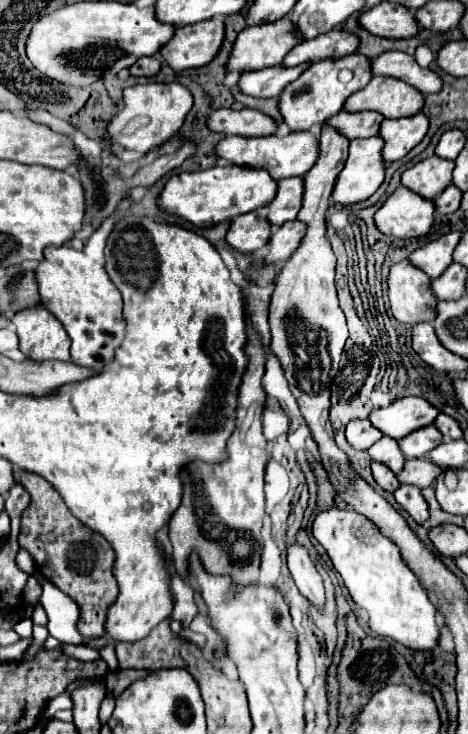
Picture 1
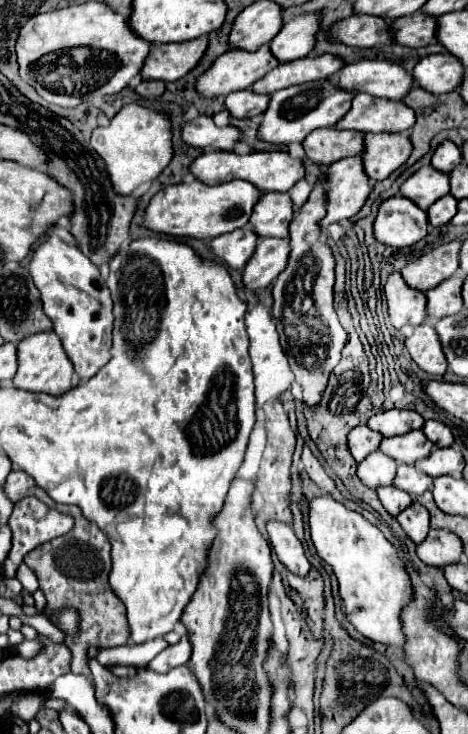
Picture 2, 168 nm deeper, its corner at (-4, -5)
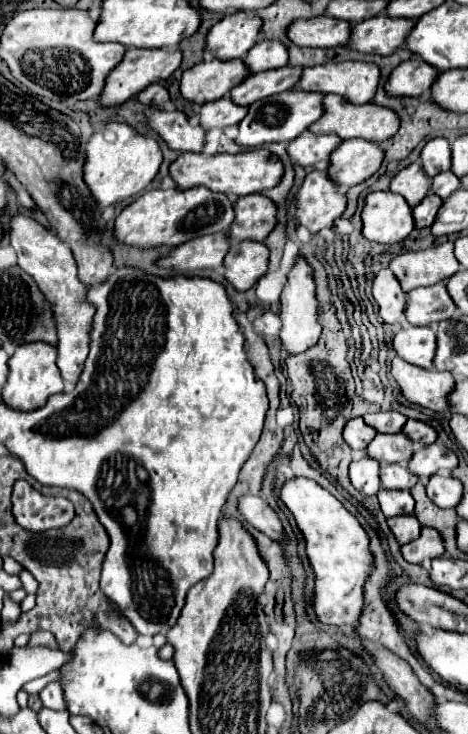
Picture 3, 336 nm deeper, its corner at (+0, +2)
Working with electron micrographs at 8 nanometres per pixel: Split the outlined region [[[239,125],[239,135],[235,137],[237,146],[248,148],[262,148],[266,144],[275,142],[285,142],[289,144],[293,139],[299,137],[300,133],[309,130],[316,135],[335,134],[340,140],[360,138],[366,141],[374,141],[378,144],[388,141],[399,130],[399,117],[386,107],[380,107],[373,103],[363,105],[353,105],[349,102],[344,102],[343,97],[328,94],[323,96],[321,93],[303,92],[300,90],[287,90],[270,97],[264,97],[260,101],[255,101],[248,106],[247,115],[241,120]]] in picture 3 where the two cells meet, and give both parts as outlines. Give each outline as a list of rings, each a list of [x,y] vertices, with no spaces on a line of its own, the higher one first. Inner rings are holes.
[[[287,90],[270,97],[264,97],[248,106],[247,115],[239,125],[239,135],[235,137],[237,146],[248,148],[262,148],[266,144],[285,142],[289,144],[299,137],[300,133],[308,130],[309,126],[319,119],[323,113],[321,93],[303,92],[300,90]]]
[[[328,94],[322,100],[323,113],[314,121],[308,130],[316,135],[335,134],[340,140],[360,138],[366,141],[374,141],[378,144],[388,141],[399,130],[399,117],[386,107],[380,107],[373,103],[353,105],[344,102],[343,97]]]

